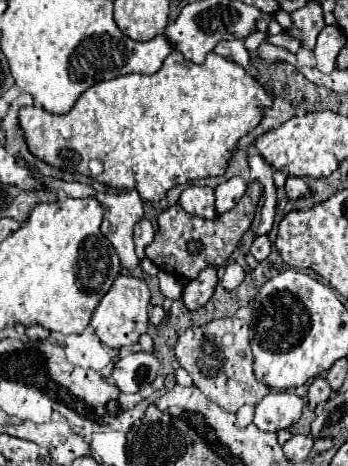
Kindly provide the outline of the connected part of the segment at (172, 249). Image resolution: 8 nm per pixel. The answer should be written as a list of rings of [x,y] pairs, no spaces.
[[[258,180],[248,182],[246,194],[240,198],[240,202],[226,214],[218,216],[216,220],[202,220],[202,218],[190,216],[178,204],[170,206],[158,218],[158,232],[154,236],[154,242],[150,246],[146,246],[146,256],[160,270],[164,270],[172,276],[184,276],[188,280],[196,278],[208,266],[214,266],[214,268],[224,266],[224,262],[236,250],[244,232],[248,232],[248,228],[254,220],[254,212],[256,212],[262,190],[264,188]]]

